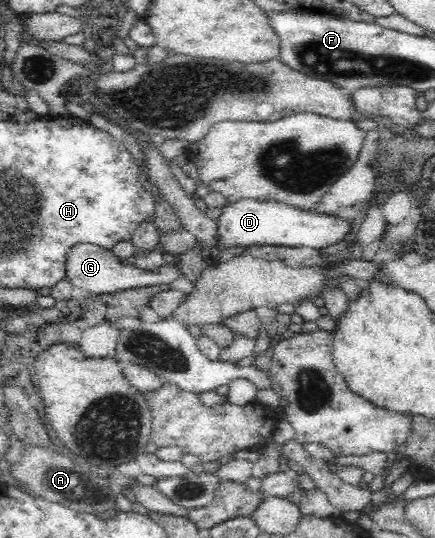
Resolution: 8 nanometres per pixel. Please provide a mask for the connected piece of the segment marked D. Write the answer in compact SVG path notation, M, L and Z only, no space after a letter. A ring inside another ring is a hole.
M239 199L235 203L227 203L216 223L217 247L250 247L254 245L271 245L276 247L322 249L342 242L350 232L347 220L337 215L324 214L313 209L296 208L281 202L258 202L254 199Z

